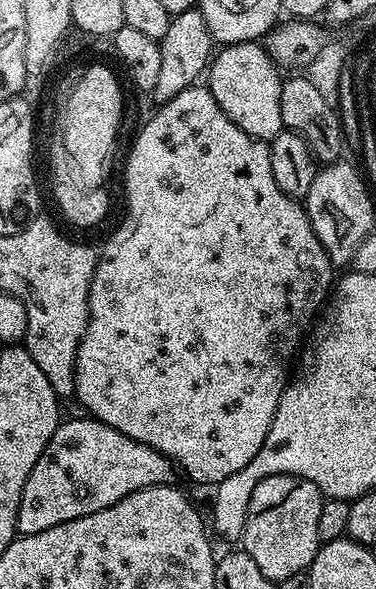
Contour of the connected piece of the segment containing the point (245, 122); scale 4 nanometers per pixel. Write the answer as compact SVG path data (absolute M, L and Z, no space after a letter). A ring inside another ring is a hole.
M261 43L227 44L213 53L208 65L208 87L220 110L224 110L224 114L244 130L244 134L269 142L284 131L280 112L284 80L282 76L278 77L278 72L279 65Z

